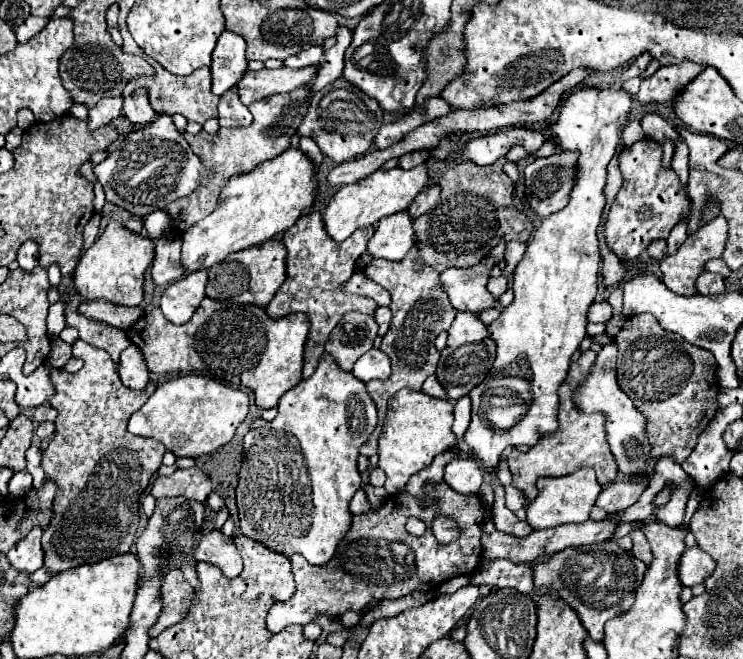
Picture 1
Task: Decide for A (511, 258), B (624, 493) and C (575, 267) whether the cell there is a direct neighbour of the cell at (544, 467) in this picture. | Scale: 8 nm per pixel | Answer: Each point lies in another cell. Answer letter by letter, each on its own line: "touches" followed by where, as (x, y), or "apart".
A: apart
B: touches (610, 483)
C: touches (558, 409)

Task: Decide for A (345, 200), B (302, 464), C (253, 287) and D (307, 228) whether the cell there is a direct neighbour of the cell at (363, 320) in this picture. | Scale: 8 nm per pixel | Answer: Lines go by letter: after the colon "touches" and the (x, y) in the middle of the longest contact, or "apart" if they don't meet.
A: apart
B: touches (337, 362)
C: apart
D: touches (339, 321)

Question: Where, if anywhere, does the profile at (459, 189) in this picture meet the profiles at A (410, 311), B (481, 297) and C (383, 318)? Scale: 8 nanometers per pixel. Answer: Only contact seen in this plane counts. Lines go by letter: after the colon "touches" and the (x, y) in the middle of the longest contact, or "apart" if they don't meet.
A: touches (424, 265)
B: touches (473, 265)
C: apart

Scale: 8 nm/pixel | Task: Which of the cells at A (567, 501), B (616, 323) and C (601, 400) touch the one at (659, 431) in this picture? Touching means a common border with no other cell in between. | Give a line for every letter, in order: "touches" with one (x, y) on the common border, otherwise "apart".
A: apart
B: touches (621, 327)
C: touches (631, 401)

